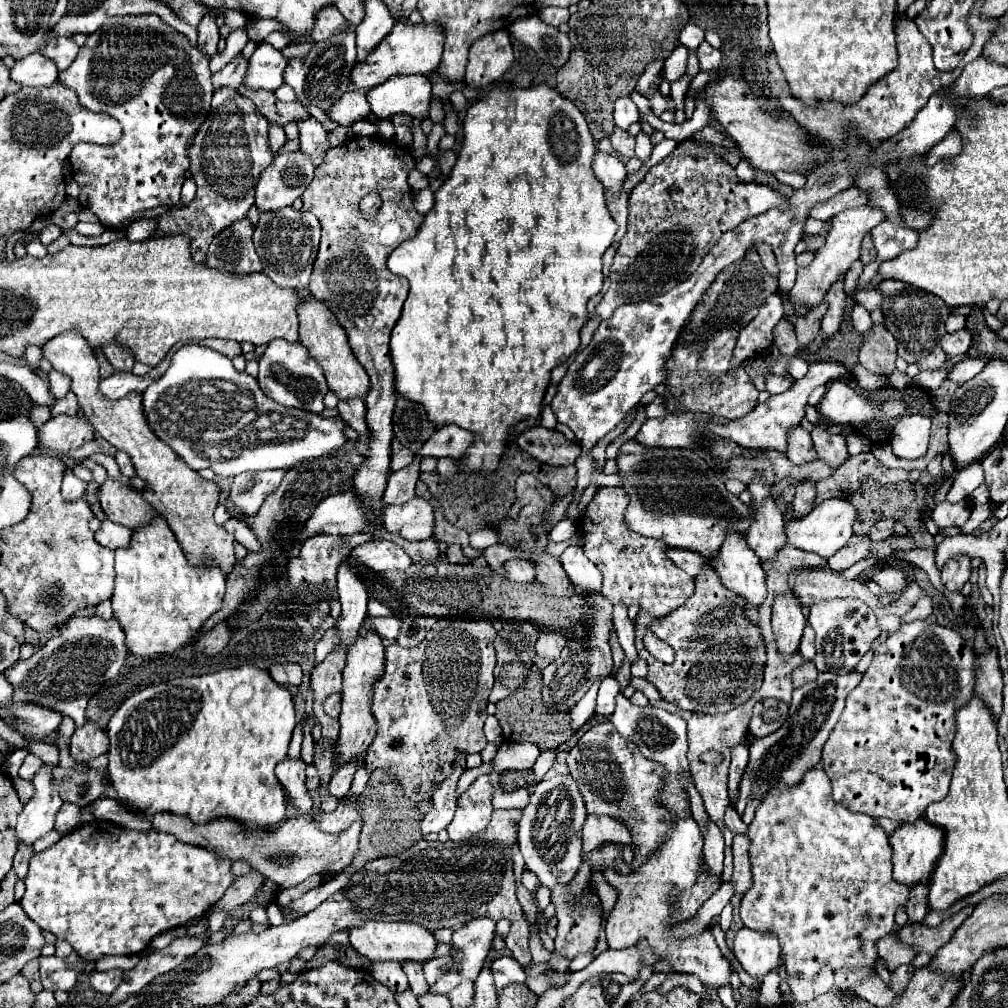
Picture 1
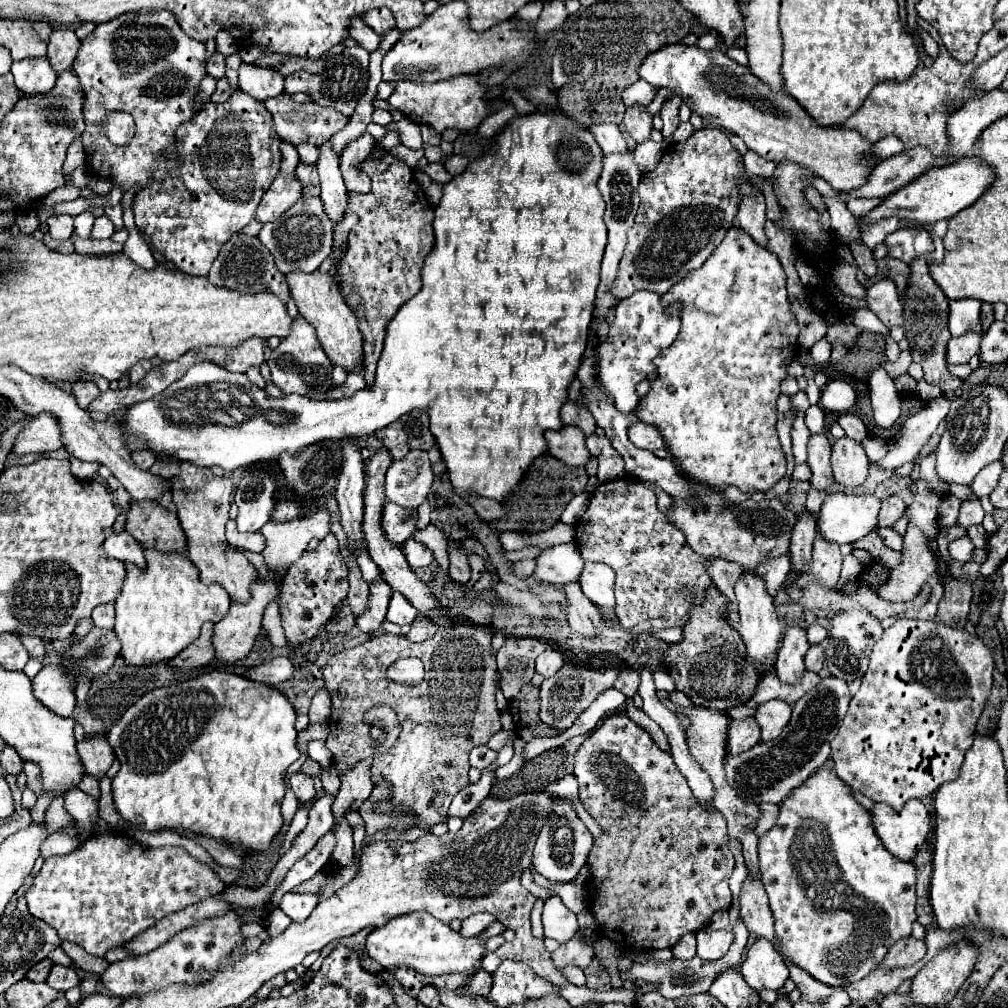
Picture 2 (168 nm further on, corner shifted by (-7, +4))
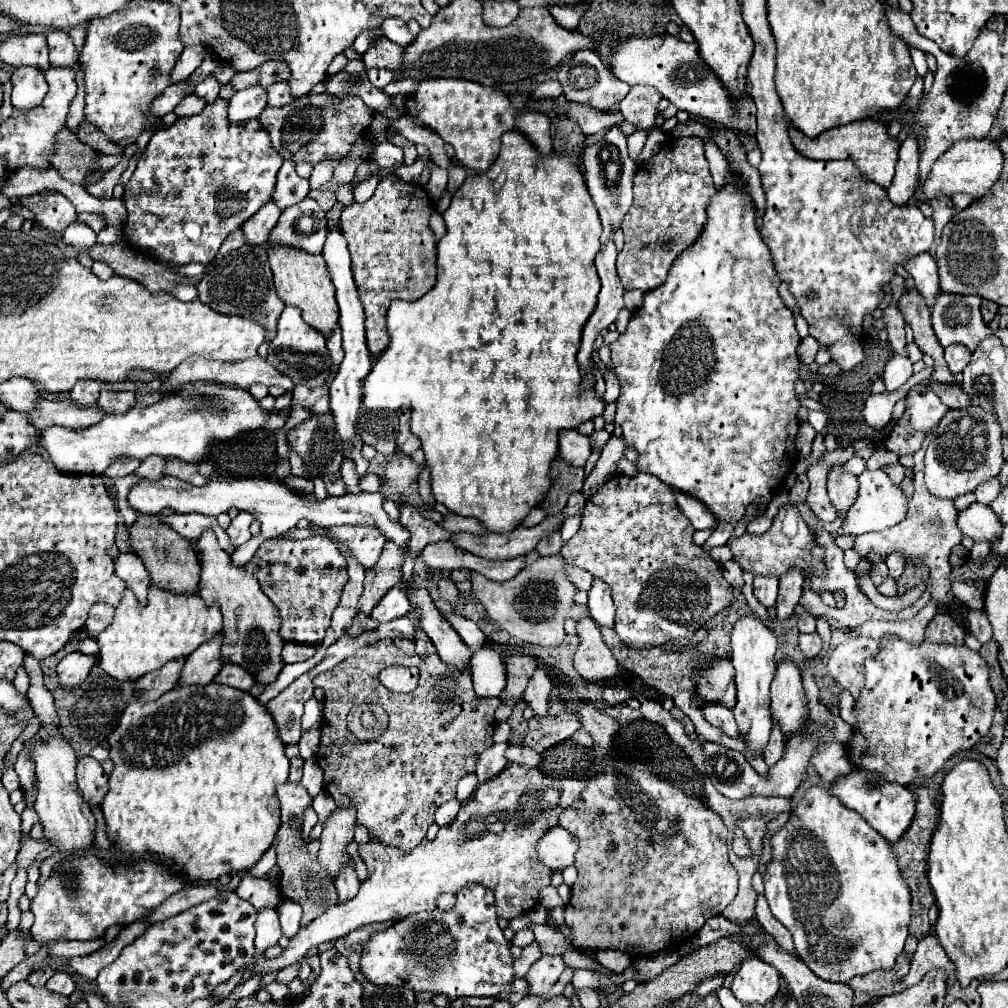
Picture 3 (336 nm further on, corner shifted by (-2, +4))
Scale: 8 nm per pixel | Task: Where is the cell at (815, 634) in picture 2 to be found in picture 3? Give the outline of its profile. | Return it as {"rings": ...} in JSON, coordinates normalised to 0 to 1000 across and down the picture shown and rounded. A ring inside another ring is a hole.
{"rings":[[[796,604],[792,610],[792,624],[794,624],[794,628],[808,628],[810,626],[810,612],[806,608],[802,608],[800,604]]]}

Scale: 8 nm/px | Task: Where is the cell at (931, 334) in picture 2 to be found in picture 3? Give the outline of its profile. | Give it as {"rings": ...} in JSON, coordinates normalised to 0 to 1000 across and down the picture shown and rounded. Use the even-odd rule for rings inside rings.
{"rings":[[[923,378],[923,384],[927,384],[927,388],[931,390],[931,394],[935,396],[935,400],[940,406],[958,406],[958,404],[962,404],[962,396],[954,388],[952,382],[935,382],[935,380],[929,380],[929,378]]]}

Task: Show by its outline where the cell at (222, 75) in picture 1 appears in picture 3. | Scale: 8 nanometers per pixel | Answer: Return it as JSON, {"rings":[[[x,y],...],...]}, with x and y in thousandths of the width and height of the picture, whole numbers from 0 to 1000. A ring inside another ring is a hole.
{"rings":[[[187,94],[187,96],[183,96],[183,98],[175,104],[173,112],[175,112],[177,116],[194,114],[194,112],[198,112],[202,106],[204,106],[204,100],[202,100],[202,98],[198,98],[198,96],[194,96],[194,94]]]}

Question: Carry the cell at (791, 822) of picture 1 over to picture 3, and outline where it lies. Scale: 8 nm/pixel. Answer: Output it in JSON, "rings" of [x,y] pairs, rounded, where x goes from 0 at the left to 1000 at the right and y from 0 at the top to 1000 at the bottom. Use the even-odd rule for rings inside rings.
{"rings":[[[808,779],[792,795],[784,814],[766,830],[766,856],[758,868],[758,888],[766,908],[784,922],[796,953],[817,973],[841,975],[849,967],[885,961],[897,941],[903,916],[903,884],[895,872],[883,836],[825,787]]]}

